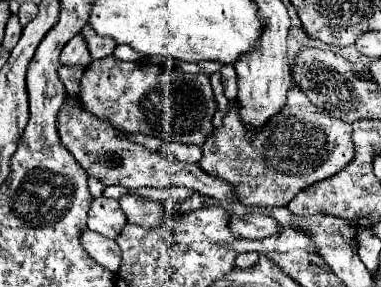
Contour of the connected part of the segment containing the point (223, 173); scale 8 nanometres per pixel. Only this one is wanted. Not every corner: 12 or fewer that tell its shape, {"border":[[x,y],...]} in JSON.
{"border":[[291,87],[261,133],[239,111],[199,167],[245,207],[285,207],[355,157],[351,123]]}

